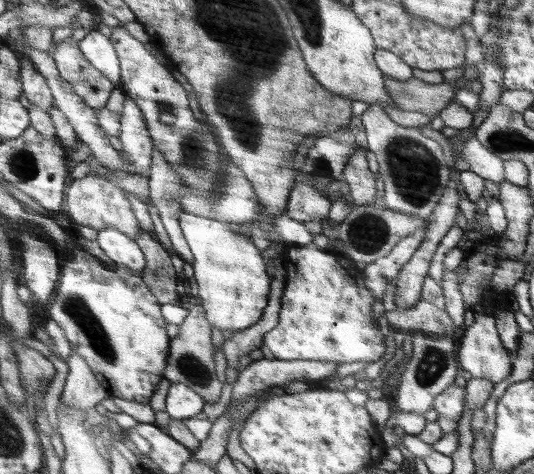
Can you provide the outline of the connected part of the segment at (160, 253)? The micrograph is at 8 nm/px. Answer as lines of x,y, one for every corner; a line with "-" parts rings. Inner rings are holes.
145,230
137,235
136,240
147,255
149,265
142,274
150,289
163,304
179,303
183,299
178,293
181,274
174,267
172,251
158,240
156,234

